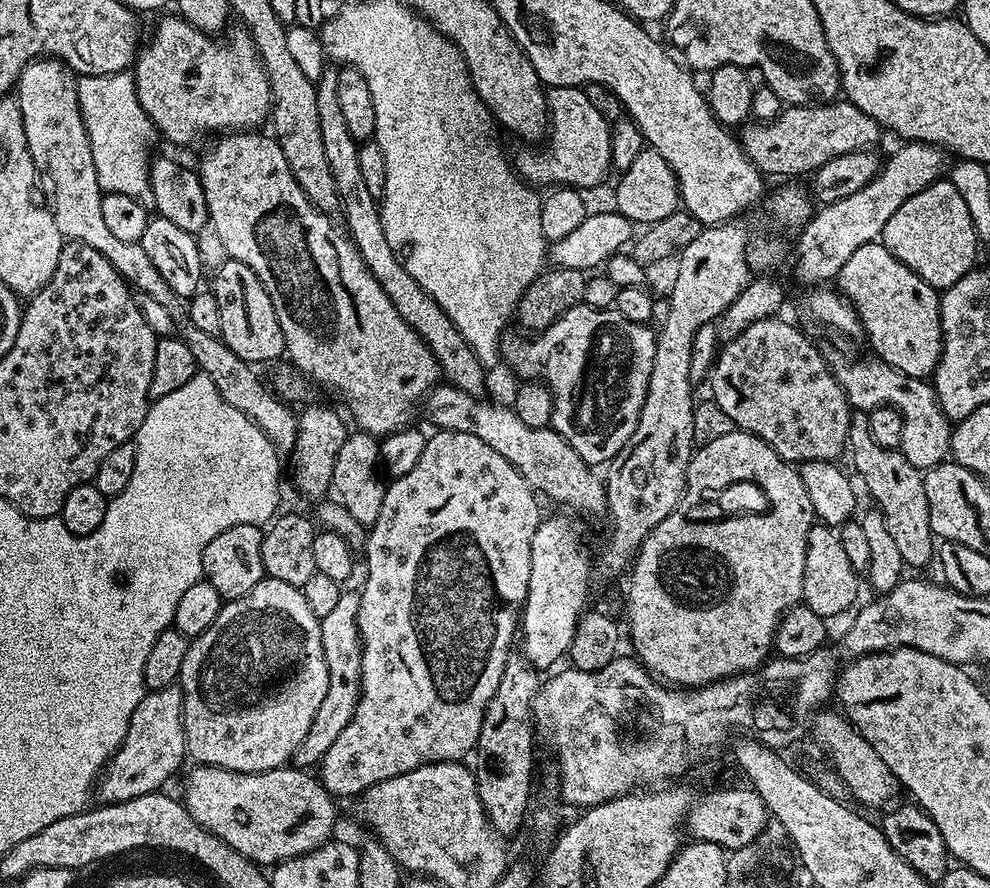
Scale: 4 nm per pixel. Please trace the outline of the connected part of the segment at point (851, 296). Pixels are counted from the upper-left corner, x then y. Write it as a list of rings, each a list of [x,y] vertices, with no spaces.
[[[883,242],[858,246],[834,281],[864,327],[871,351],[890,366],[921,378],[931,377],[942,354],[940,292],[931,288],[910,266],[898,262]]]

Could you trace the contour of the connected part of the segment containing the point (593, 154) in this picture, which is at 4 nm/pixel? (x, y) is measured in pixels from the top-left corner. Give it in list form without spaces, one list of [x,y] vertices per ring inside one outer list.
[[[548,88],[548,123],[550,131],[546,136],[546,145],[541,152],[535,152],[535,147],[524,146],[517,156],[514,156],[514,167],[527,183],[533,186],[548,184],[552,186],[567,186],[572,189],[585,190],[584,188],[596,188],[604,180],[608,171],[613,171],[611,154],[611,132],[610,122],[594,110],[594,105],[586,99],[583,88]]]

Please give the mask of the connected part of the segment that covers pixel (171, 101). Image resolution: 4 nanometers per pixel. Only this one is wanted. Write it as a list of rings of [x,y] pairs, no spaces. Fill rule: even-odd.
[[[173,14],[156,24],[152,37],[147,37],[141,47],[134,65],[134,83],[138,102],[152,120],[153,129],[160,132],[172,144],[192,144],[207,132],[227,134],[256,130],[263,120],[269,119],[272,111],[272,90],[264,61],[252,41],[247,28],[225,31],[217,38],[215,35],[200,32],[193,24],[187,24],[179,15]]]

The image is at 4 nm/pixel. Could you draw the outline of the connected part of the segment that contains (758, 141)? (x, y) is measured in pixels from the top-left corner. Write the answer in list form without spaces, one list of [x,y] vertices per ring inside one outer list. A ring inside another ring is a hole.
[[[844,98],[788,106],[774,120],[752,122],[744,130],[738,136],[740,147],[750,158],[750,162],[768,178],[800,178],[796,176],[803,172],[811,174],[830,162],[830,158],[838,158],[838,154],[867,149],[882,135],[880,125],[874,118],[870,118],[870,114],[858,110]]]

